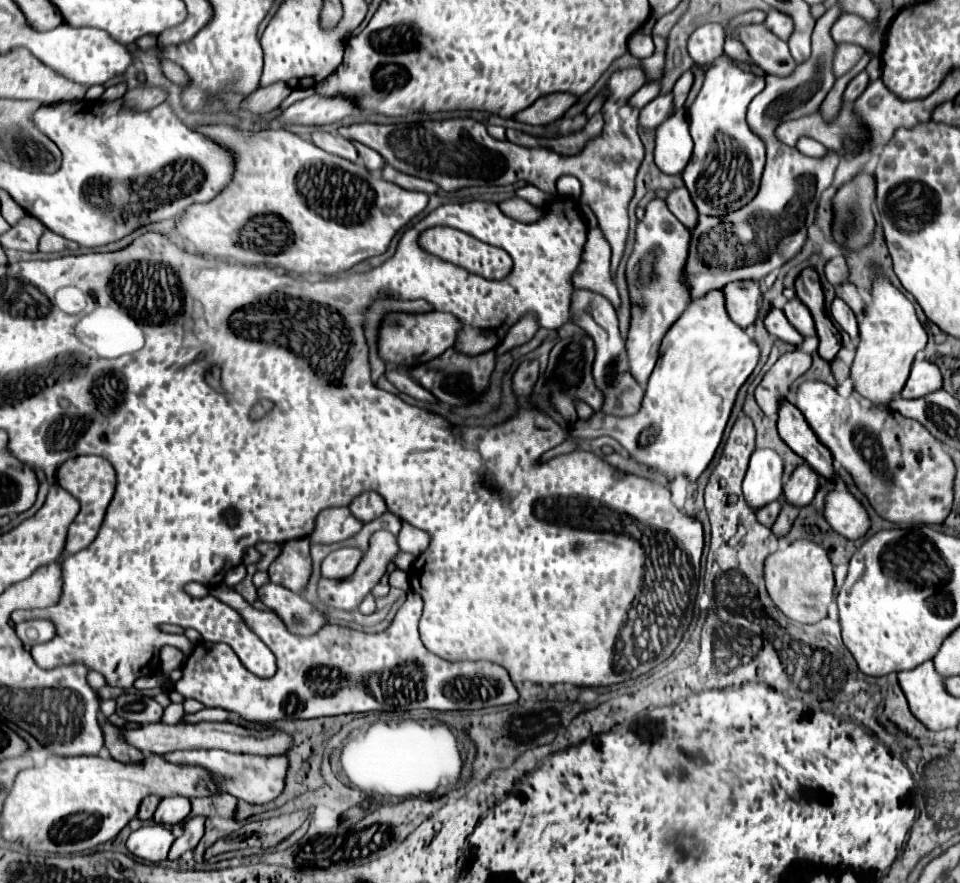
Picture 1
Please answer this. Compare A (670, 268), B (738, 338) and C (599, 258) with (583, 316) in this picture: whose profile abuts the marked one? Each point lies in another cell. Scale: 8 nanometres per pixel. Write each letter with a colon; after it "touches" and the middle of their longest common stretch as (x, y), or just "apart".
A: touches (629, 367)
B: touches (625, 416)
C: touches (601, 293)

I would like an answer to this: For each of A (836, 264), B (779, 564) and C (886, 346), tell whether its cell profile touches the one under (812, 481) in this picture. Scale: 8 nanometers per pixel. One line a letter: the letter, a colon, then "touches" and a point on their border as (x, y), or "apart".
A: apart
B: apart
C: apart

